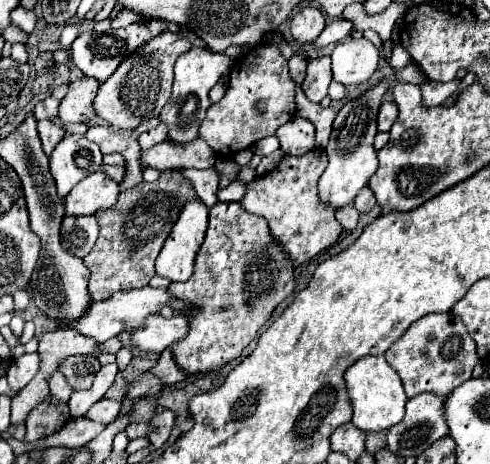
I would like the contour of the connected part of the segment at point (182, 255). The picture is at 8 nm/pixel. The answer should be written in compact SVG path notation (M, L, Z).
M200 201L186 203L174 231L166 239L158 259L156 275L170 281L188 281L208 227L208 209Z

